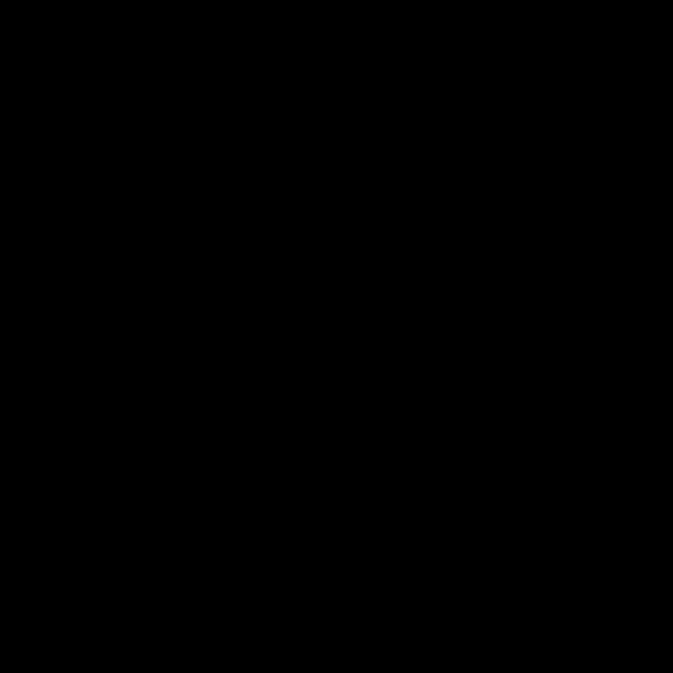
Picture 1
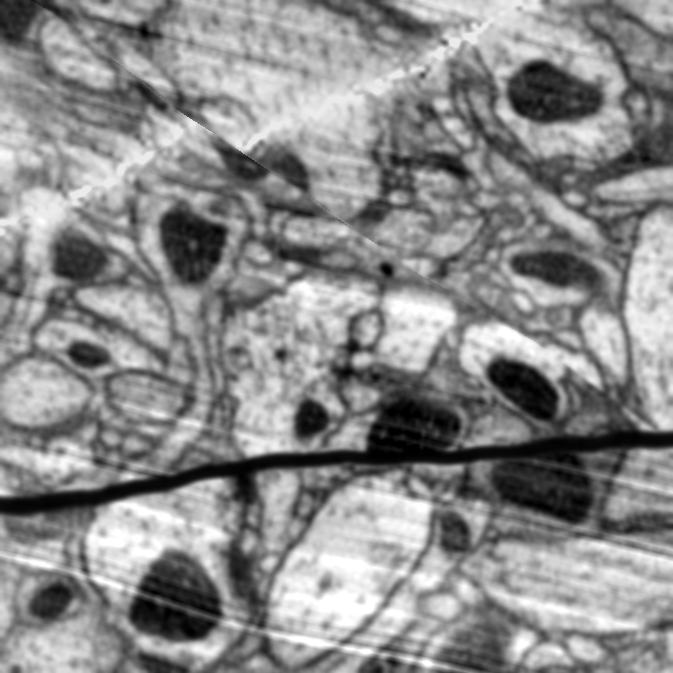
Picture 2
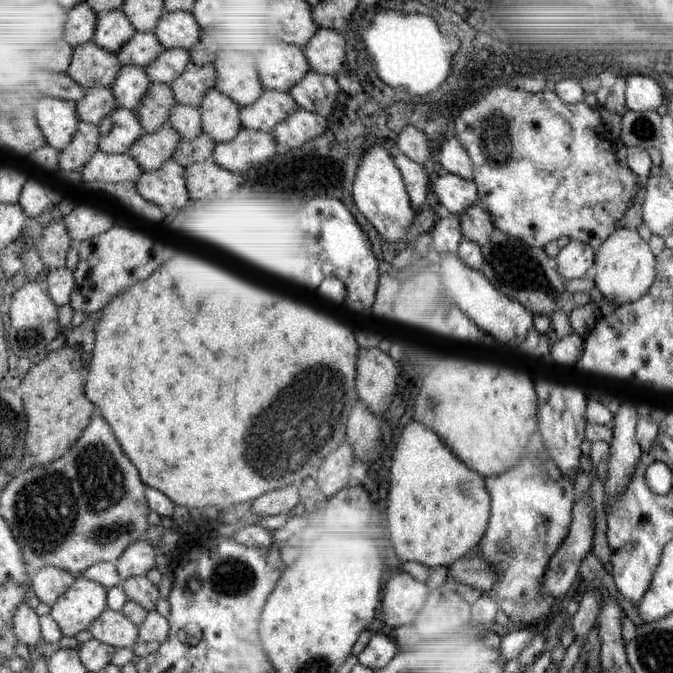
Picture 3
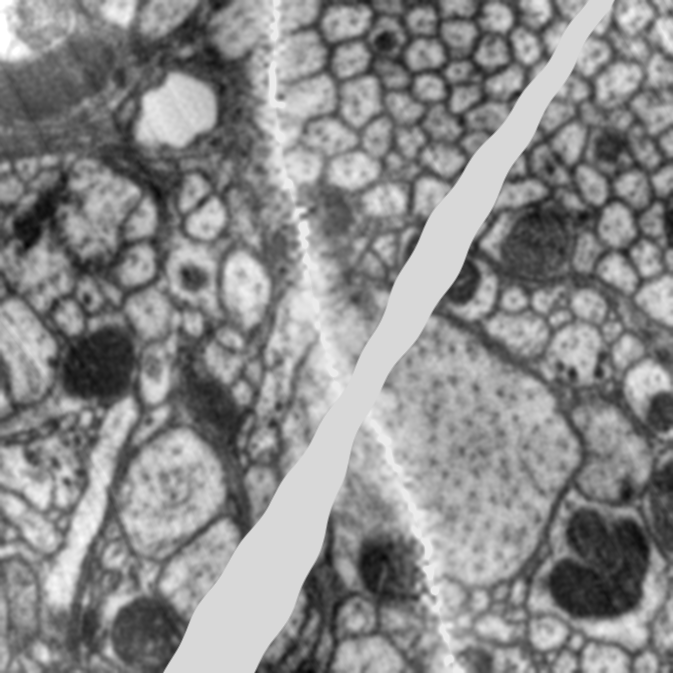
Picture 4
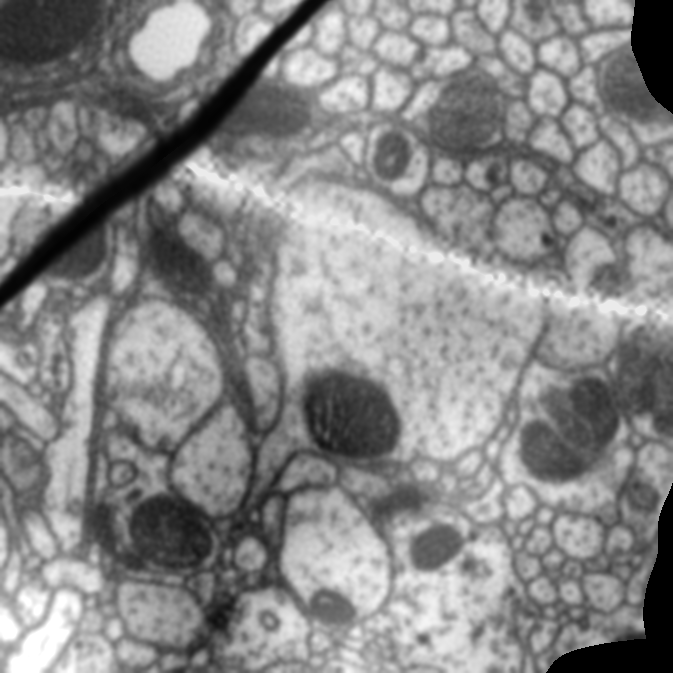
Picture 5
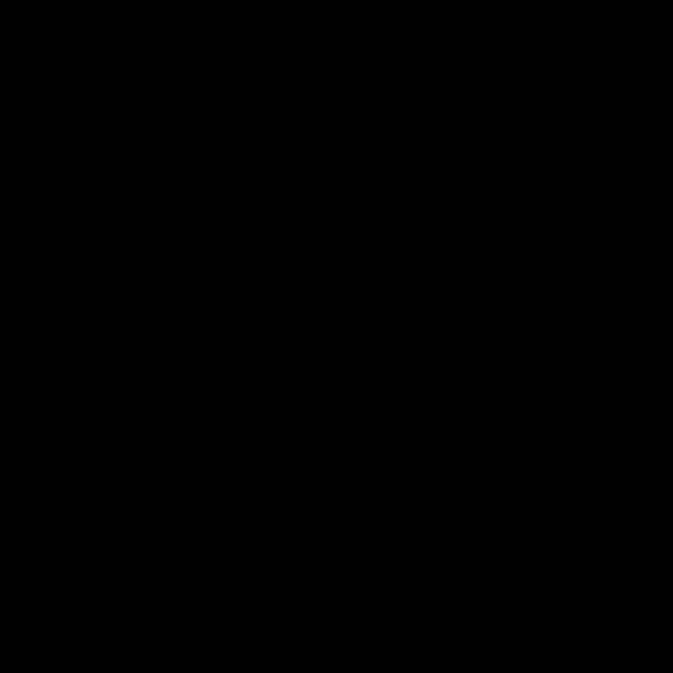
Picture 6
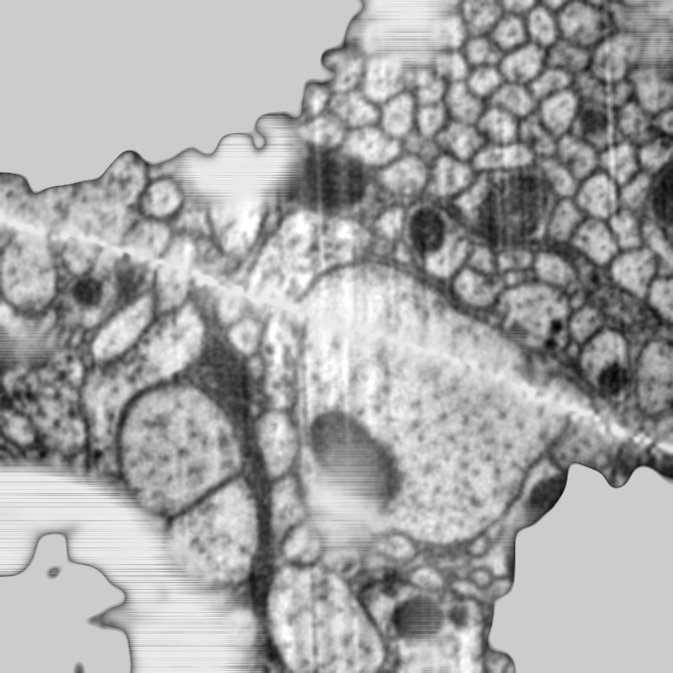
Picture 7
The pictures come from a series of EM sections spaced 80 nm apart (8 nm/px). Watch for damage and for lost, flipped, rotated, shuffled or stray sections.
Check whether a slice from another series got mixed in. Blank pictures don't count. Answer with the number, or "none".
2

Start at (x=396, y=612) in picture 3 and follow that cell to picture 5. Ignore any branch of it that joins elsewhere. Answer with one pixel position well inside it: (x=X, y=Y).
(x=251, y=554)

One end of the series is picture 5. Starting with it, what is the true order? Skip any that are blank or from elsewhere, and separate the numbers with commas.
5, 4, 7, 3

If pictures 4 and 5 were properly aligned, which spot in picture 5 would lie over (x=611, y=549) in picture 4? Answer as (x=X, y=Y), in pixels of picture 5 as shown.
(x=580, y=417)

